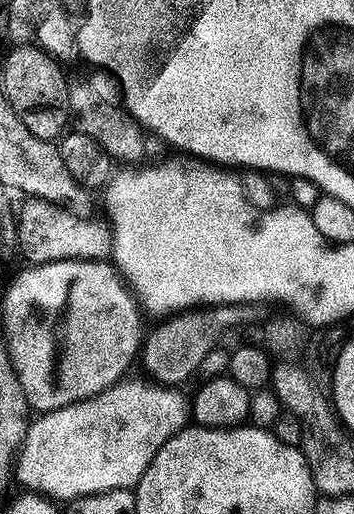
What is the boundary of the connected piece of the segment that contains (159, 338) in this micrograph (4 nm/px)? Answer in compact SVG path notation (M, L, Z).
M245 302L243 304L221 304L200 306L172 314L164 318L150 334L146 334L141 348L141 360L146 371L156 384L177 387L198 372L201 360L227 331L236 330L245 324L264 322L268 306L264 302Z

